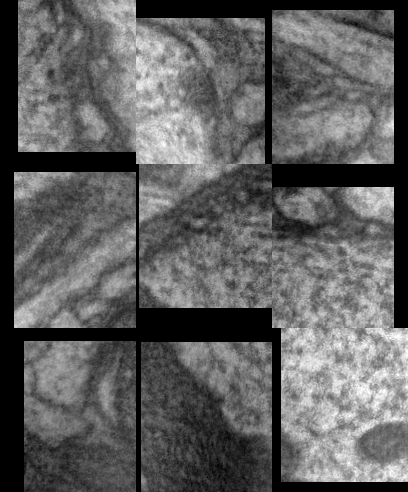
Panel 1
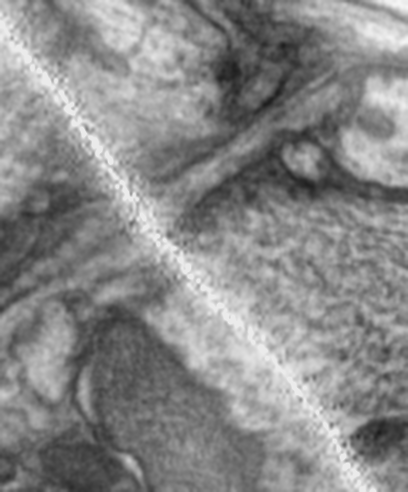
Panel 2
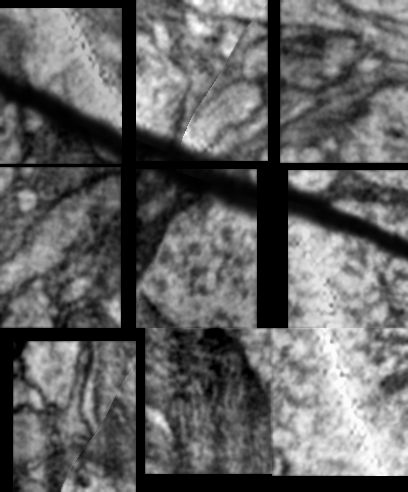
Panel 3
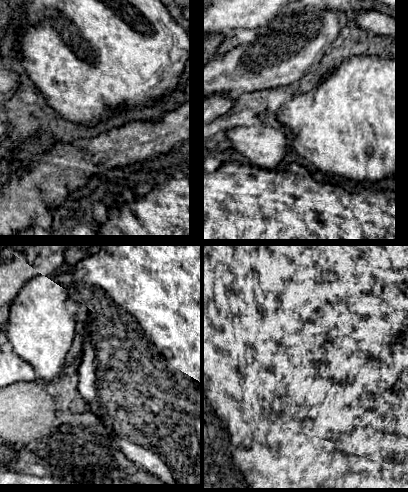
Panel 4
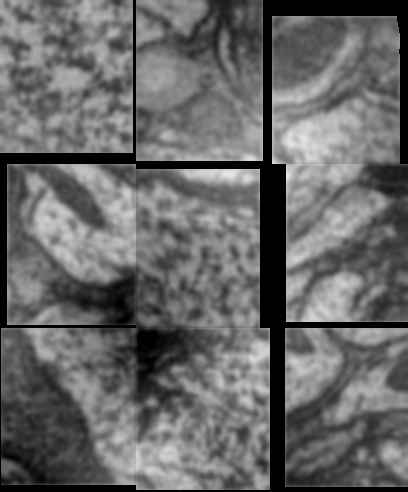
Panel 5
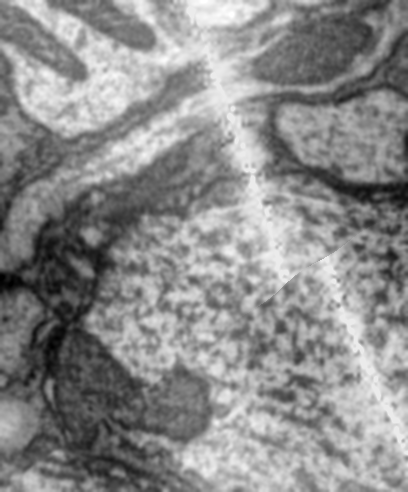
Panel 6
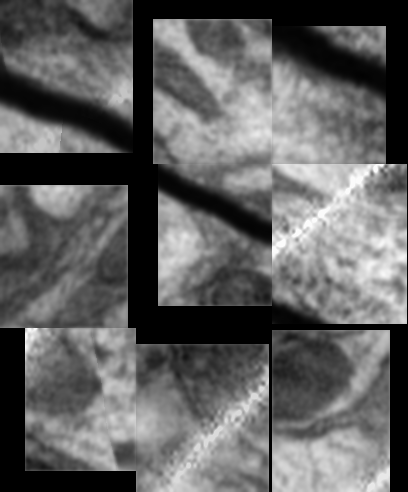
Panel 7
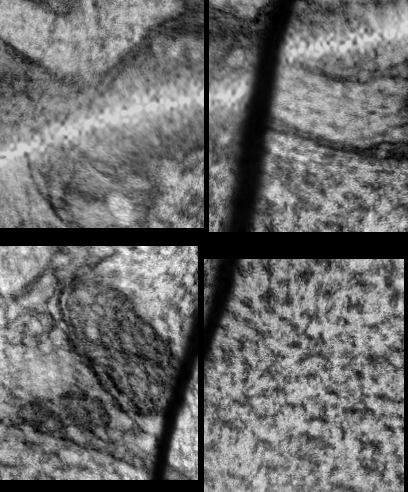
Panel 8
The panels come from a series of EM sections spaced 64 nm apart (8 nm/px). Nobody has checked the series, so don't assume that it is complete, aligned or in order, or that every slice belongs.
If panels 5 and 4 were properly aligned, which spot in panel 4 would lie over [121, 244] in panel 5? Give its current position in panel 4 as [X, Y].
[106, 71]

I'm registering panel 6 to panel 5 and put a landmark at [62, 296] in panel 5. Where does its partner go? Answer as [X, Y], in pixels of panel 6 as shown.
[55, 161]

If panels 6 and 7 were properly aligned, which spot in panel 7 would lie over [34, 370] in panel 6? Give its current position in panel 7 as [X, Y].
[170, 354]

